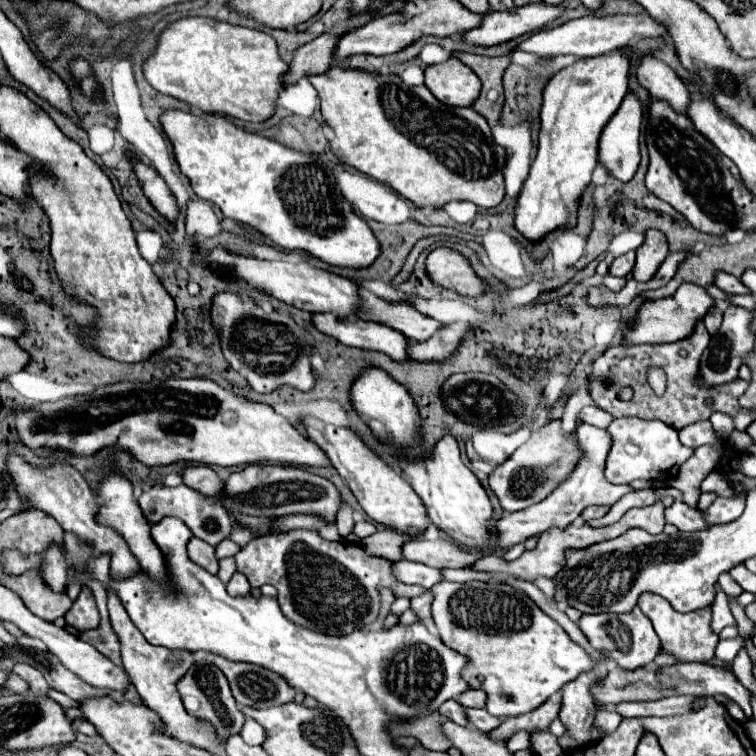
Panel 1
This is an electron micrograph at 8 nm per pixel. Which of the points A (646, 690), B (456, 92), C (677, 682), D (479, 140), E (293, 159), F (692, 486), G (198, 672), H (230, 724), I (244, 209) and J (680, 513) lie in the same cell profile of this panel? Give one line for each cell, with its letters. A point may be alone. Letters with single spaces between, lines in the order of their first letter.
A C
B
D
E I
F
G H
J

